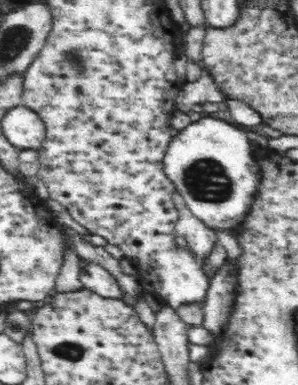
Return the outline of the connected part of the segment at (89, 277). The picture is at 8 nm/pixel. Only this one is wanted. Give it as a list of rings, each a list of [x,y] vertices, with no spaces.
[[[87,261],[80,267],[79,280],[82,288],[94,291],[103,298],[121,300],[124,297],[115,277],[105,267],[97,264],[97,261]]]

